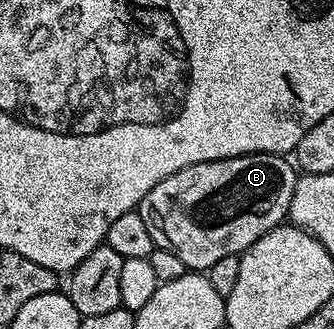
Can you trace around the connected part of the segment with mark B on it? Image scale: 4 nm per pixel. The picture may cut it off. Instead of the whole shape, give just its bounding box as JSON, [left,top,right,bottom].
[136,153,299,271]

